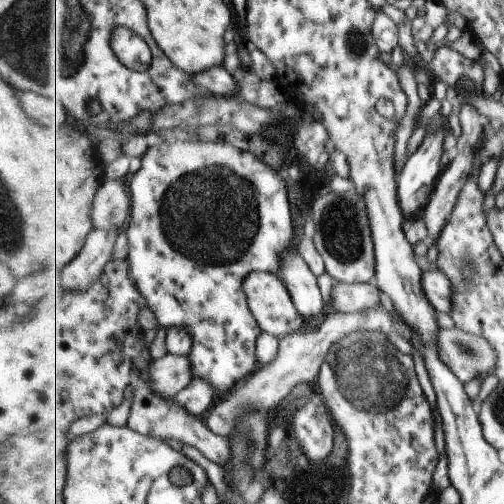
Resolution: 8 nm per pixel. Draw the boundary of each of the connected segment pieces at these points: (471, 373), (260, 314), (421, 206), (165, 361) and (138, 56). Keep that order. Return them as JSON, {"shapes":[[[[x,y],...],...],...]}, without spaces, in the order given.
{"shapes":[[[[460,327],[442,329],[438,335],[441,361],[465,385],[469,381],[493,375],[498,355],[492,343],[483,336],[467,333]]],[[[254,271],[250,273],[245,280],[244,290],[248,295],[250,310],[253,312],[257,323],[260,324],[263,331],[269,332],[281,340],[285,336],[304,327],[304,318],[296,308],[288,287],[277,272]]],[[[439,118],[438,123],[438,129],[432,134],[425,136],[419,148],[409,156],[408,161],[397,176],[396,182],[398,185],[400,208],[403,210],[406,219],[414,219],[421,216],[436,190],[440,176],[443,174],[441,158],[443,158],[444,152],[445,132],[443,132],[442,127],[444,119]]],[[[168,353],[164,358],[153,360],[148,370],[148,384],[151,391],[163,399],[175,399],[194,380],[190,356],[180,356]]],[[[118,27],[112,37],[112,48],[117,57],[133,71],[147,71],[154,57],[149,44],[133,30]]]]}

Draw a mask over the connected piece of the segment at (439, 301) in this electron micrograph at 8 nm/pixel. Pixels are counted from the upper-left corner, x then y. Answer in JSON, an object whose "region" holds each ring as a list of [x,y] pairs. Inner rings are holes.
{"region":[[[439,268],[424,272],[423,287],[426,298],[433,304],[436,312],[451,314],[454,294],[452,281]]]}

